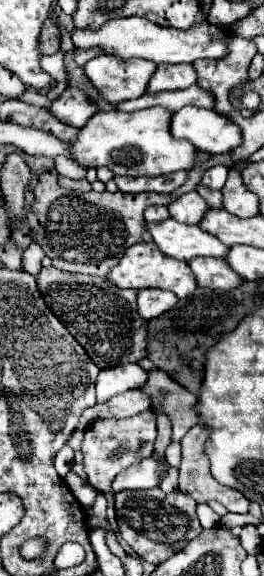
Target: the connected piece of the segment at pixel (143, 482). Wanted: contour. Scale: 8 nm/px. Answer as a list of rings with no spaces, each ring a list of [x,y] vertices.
[[[150,456],[148,460],[140,460],[138,464],[132,464],[130,468],[126,468],[114,478],[114,484],[110,486],[110,492],[106,492],[106,496],[116,496],[118,492],[124,492],[124,490],[156,488],[158,474],[160,474],[160,466],[156,456]]]

